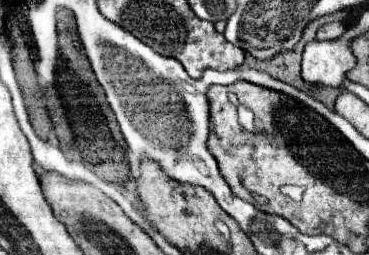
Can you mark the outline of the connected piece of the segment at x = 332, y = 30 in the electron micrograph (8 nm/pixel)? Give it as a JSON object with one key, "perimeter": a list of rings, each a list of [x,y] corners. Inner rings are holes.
{"perimeter":[[[330,22],[330,24],[324,24],[324,26],[318,30],[316,38],[318,38],[318,40],[334,40],[334,38],[342,36],[344,30],[346,30],[346,28],[344,28],[342,22]]]}

